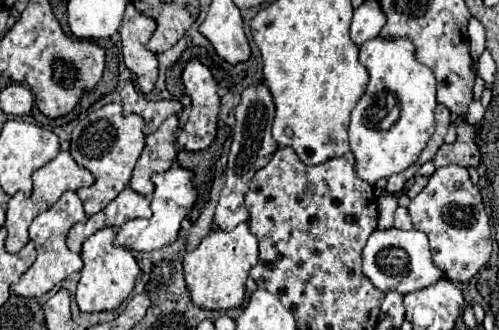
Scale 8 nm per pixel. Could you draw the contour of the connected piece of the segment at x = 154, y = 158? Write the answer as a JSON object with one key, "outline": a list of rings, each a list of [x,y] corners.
{"outline":[[[166,118],[160,128],[146,136],[146,146],[136,162],[130,188],[142,196],[150,196],[154,192],[154,184],[150,182],[152,174],[166,172],[176,160],[176,132],[178,132],[178,118]]]}

